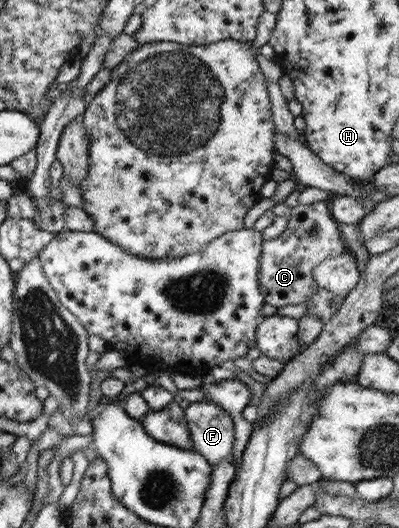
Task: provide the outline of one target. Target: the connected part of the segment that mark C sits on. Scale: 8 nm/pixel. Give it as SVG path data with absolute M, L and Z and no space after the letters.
M323 201L310 205L298 204L292 208L287 227L280 236L262 243L259 284L264 292L264 303L278 308L308 301L308 297L317 287L313 270L321 262L348 251L346 245L340 241L339 231L339 225L331 217L328 204Z

